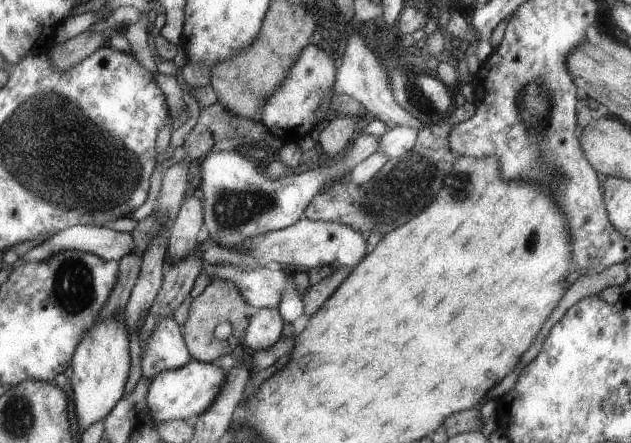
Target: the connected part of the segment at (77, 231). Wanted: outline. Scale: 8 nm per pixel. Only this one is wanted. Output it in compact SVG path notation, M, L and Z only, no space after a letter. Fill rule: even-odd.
M75 225L55 233L50 239L43 241L43 243L24 254L19 261L24 263L43 262L48 261L50 257L54 257L56 254L62 253L63 251L76 250L100 256L106 261L119 262L120 258L125 256L125 254L133 248L133 244L134 238L129 233L112 231L105 226Z

